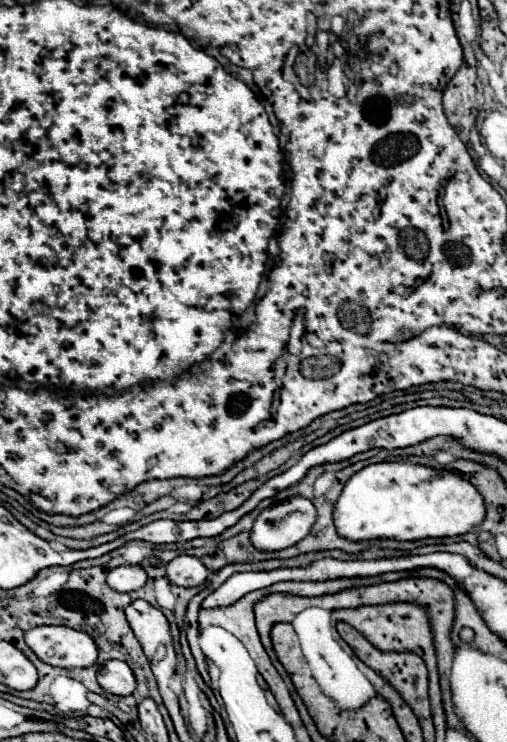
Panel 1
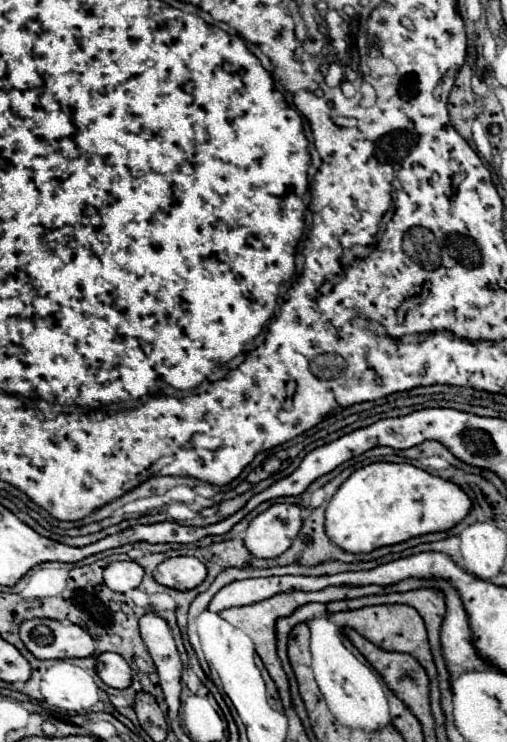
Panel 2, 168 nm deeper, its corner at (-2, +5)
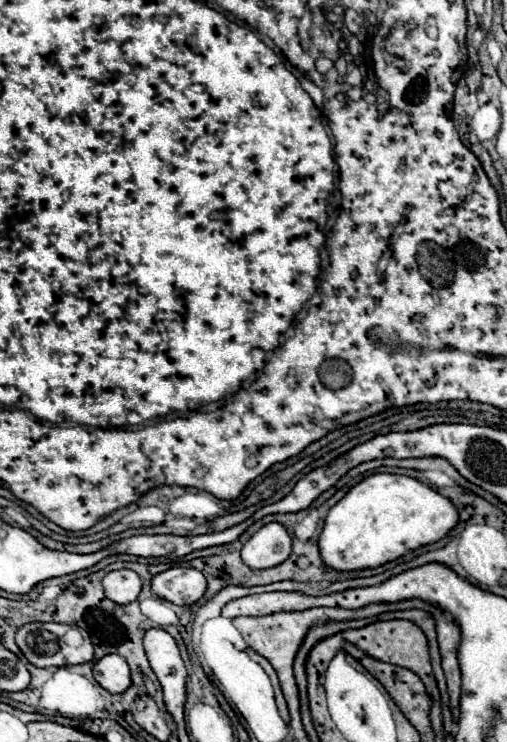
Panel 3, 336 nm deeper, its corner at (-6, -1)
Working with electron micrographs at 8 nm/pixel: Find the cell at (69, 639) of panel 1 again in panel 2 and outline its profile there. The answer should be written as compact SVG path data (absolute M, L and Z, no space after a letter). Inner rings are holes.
M34 618L20 624L20 640L40 660L84 658L94 654L92 636L72 622Z

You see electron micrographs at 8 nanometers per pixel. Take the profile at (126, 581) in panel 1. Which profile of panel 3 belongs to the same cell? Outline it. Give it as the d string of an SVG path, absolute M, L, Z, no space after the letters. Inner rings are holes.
M114 570L102 578L104 594L116 604L128 604L138 598L142 590L142 578L132 570Z

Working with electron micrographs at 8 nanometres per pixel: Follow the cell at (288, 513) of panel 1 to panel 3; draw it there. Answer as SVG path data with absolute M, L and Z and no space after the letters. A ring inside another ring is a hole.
M280 522L262 526L244 546L242 560L256 570L282 564L292 552L292 536Z

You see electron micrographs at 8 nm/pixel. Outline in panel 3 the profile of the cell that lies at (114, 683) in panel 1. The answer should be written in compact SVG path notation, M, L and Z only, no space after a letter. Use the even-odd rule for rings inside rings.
M108 654L94 664L96 682L110 694L122 694L130 688L130 668L126 660L118 654Z

